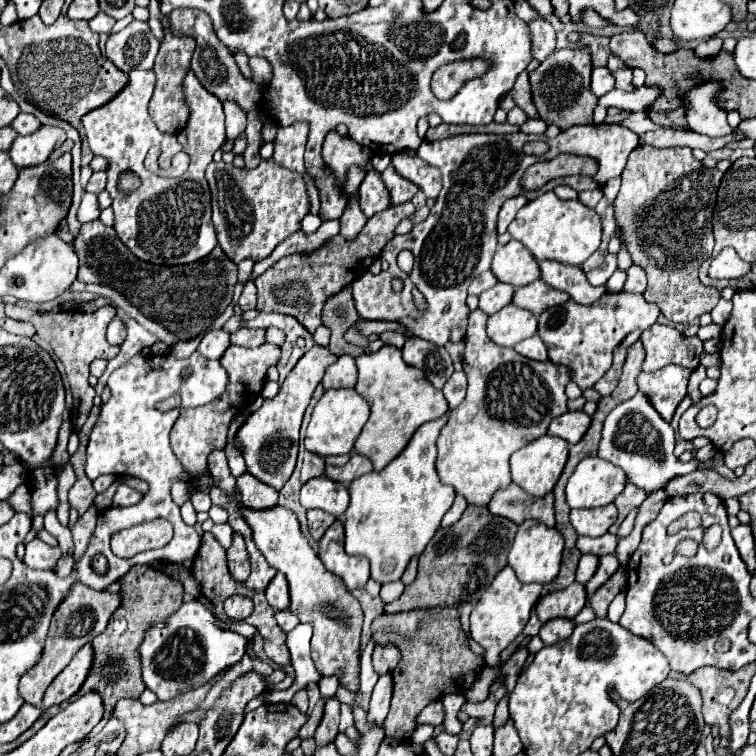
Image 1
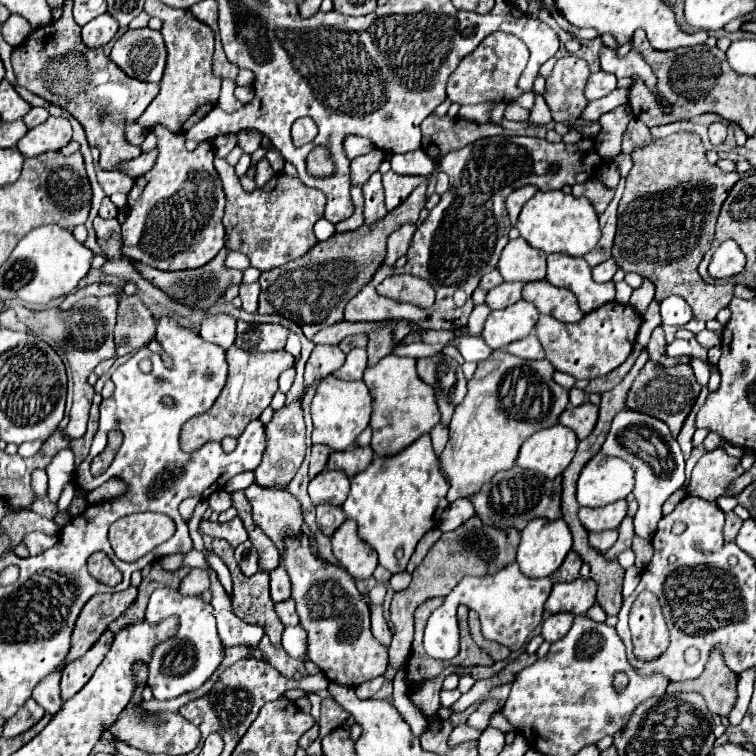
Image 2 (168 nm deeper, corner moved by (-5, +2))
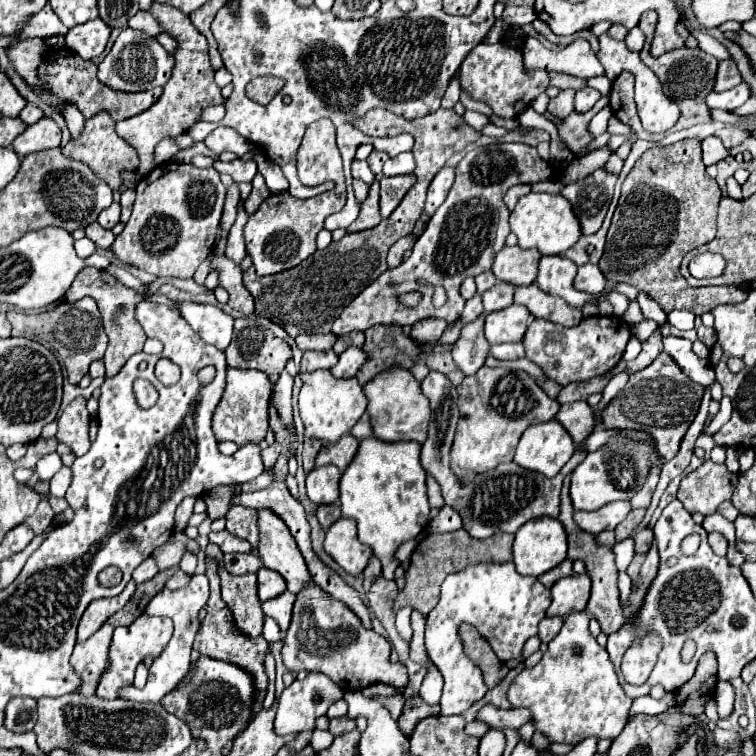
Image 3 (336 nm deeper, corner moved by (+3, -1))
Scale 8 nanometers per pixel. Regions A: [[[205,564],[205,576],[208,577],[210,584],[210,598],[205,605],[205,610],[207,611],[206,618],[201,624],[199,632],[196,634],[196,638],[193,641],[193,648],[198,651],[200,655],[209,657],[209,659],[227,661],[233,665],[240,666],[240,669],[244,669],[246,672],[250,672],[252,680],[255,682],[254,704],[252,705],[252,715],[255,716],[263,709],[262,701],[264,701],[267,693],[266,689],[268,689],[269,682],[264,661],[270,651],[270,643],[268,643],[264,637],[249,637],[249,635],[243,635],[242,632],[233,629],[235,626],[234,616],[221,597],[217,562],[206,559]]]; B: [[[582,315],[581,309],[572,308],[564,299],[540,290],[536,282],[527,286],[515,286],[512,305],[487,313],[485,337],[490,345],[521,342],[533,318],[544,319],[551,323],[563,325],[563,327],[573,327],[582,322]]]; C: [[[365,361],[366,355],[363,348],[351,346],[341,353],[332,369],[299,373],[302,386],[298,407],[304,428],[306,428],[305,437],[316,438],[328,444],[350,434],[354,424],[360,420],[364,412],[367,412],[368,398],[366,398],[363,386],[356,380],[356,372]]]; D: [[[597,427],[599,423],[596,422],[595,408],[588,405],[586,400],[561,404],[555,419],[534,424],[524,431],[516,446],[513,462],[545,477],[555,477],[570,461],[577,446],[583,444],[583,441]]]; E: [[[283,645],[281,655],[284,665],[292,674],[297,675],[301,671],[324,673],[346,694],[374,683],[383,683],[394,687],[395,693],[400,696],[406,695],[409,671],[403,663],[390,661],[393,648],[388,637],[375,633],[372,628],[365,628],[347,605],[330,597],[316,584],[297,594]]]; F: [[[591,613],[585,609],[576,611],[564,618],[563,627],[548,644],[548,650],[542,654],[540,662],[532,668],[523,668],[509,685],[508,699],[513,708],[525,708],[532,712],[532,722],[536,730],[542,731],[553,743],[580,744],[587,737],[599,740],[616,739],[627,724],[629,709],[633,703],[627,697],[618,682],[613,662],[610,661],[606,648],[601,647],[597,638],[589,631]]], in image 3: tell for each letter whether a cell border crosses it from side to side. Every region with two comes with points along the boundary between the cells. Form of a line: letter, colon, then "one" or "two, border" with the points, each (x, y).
A: one
B: two, border (513, 302), (523, 304), (533, 317)
C: two, border (328, 370), (337, 377), (355, 376)
D: two, border (554, 419), (563, 426), (576, 446)
E: one
F: one

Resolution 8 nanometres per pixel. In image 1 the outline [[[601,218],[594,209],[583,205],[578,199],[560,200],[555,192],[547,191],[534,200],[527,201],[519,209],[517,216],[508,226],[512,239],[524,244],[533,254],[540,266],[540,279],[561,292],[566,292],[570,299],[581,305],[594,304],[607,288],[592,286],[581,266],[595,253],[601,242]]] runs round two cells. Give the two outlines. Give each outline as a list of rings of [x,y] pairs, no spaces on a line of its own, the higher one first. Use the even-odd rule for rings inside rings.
[[[547,191],[538,198],[527,201],[527,204],[519,209],[517,216],[515,216],[513,222],[508,226],[508,234],[512,236],[512,239],[524,244],[524,246],[529,249],[529,252],[533,254],[537,263],[546,259],[581,267],[583,262],[599,248],[602,238],[601,225],[601,218],[594,209],[583,205],[578,199],[560,200],[560,198],[555,195],[555,192]]]
[[[543,259],[539,263],[540,279],[561,292],[566,292],[570,299],[581,305],[594,304],[607,288],[604,286],[592,286],[587,280],[586,273],[579,266],[562,264],[556,260]]]

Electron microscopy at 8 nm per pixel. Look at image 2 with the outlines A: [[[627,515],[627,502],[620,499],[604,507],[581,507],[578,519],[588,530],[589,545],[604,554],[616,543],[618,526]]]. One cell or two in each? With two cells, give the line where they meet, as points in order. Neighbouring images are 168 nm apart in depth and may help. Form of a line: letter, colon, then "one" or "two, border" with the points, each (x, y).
A: two, border (616, 529), (602, 531), (589, 532)

